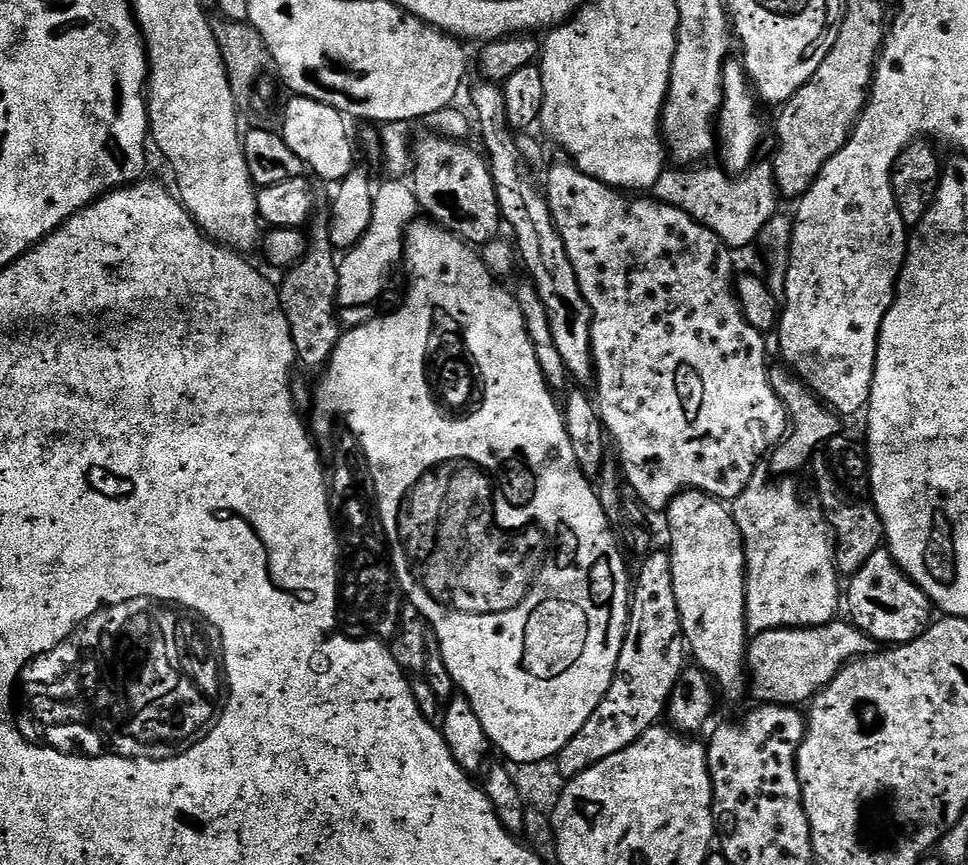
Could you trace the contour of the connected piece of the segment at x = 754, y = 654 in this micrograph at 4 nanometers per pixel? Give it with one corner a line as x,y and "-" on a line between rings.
832,621
822,628
776,628
759,632
751,637
748,653
745,656
747,667
750,669
750,692
756,701
768,706
795,707
809,703
811,699
825,688
837,673
851,663
866,655
875,655
878,650
877,641
870,639
859,628
849,621

